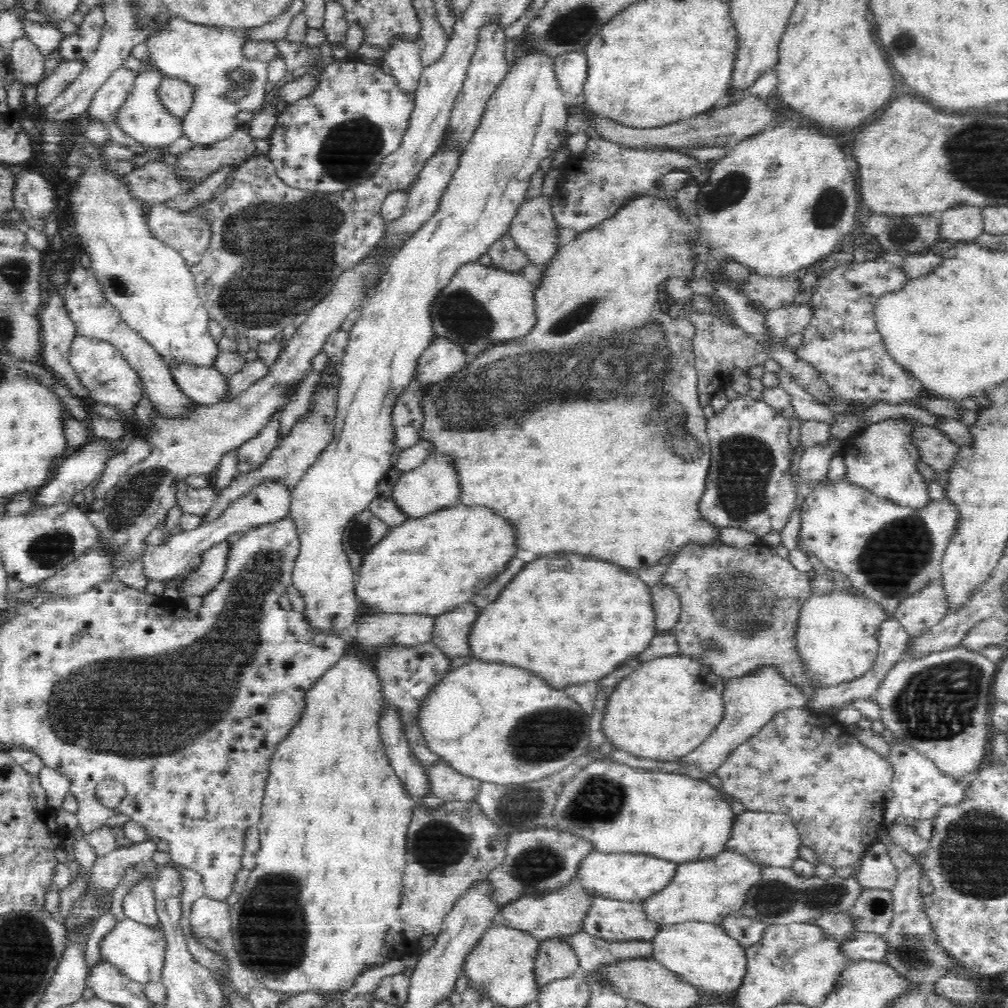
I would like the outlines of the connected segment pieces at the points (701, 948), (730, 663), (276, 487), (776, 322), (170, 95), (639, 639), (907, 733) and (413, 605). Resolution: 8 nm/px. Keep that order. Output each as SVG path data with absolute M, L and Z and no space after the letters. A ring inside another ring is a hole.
M686 921L663 925L650 943L652 958L702 992L721 995L736 991L747 971L745 949L727 935L721 924Z
M690 541L670 552L667 558L669 561L656 585L671 586L669 589L679 598L680 612L673 637L680 654L702 661L724 678L743 679L755 675L762 668L771 668L808 697L820 690L822 686L812 679L804 659L800 657L796 640L799 610L812 592L806 571L794 568L790 561L778 555L775 548L762 542L741 549Z
M280 478L260 480L260 482L256 483L248 492L245 492L241 497L232 500L232 502L228 504L228 508L226 508L220 516L202 522L198 528L183 530L179 534L168 535L164 543L160 545L147 545L142 557L144 561L144 570L146 571L146 575L148 575L148 580L159 581L166 577L170 577L170 579L182 579L190 572L195 561L197 561L205 550L208 550L210 547L214 546L214 544L220 544L220 542L224 542L224 540L230 540L238 534L256 530L258 527L263 527L264 524L272 524L284 520L284 518L289 517L290 505L291 490L288 483L280 481Z
M793 302L784 308L772 310L766 314L766 325L770 327L770 333L778 339L784 339L794 333L802 332L804 327L812 320L814 314L811 302Z
M165 77L160 84L158 96L168 111L182 119L192 108L194 85L173 77Z
M552 552L546 556L538 556L536 560L524 564L524 568L512 578L510 584L504 586L504 590L498 594L498 598L488 604L482 614L476 618L469 634L470 649L474 658L480 660L488 660L488 662L506 662L506 664L514 664L520 668L528 668L532 670L536 676L544 678L550 686L554 688L562 688L578 684L578 682L588 682L592 680L597 682L600 678L604 678L606 674L610 674L612 670L616 670L620 664L626 665L626 660L638 658L641 652L644 652L654 637L655 633L655 612L652 606L651 588L646 584L634 571L629 570L625 566L618 566L606 560L600 560L596 556L580 556L576 552Z
M954 647L951 649L944 649L940 652L933 652L924 654L924 656L918 656L918 658L912 660L902 660L896 662L894 666L887 672L884 680L881 681L880 686L877 688L874 700L877 705L882 708L881 721L886 728L890 730L896 737L902 738L907 744L910 744L913 748L916 748L919 752L922 752L925 756L934 763L938 768L943 769L949 776L954 777L972 777L978 770L984 754L986 754L986 744L988 744L988 725L990 725L989 718L989 706L990 697L992 695L993 680L995 674L999 670L999 664L992 662L986 658L982 653L972 652L962 647Z
M458 502L391 527L388 534L361 560L358 581L355 583L356 598L367 614L418 613L437 617L459 604L468 603L472 596L486 588L500 572L506 570L510 560L514 560L516 550L516 528L506 517L496 514L492 508Z

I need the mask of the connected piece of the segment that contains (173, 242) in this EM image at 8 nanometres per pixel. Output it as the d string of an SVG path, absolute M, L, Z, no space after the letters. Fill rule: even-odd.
M158 203L148 207L147 211L146 221L152 237L178 252L189 267L199 265L212 236L207 220L201 218L201 205L181 212L168 207L165 203Z

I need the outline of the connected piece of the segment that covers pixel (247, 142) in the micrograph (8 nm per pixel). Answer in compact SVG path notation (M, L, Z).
M248 111L239 116L243 125L236 129L226 140L218 141L209 145L192 145L185 152L178 153L178 158L173 164L171 173L185 182L185 184L199 185L204 182L208 176L212 176L216 170L220 170L222 166L240 165L248 158L253 158L256 155L256 146L254 138L250 135L250 120L252 120L253 111Z

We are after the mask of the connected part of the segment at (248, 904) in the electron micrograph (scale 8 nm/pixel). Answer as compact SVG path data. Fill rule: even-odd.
M355 640L354 643L348 644L348 648L343 650L341 657L330 668L328 668L327 671L324 671L320 675L320 678L317 678L315 683L304 693L303 706L304 708L300 713L300 720L298 720L297 724L294 724L292 729L285 734L284 738L280 740L280 744L276 744L276 750L274 750L272 758L268 761L268 780L266 780L263 793L264 798L261 806L261 818L260 822L256 826L259 829L260 848L259 852L255 854L255 867L249 871L247 882L243 890L239 893L240 899L237 901L234 906L234 910L232 911L230 938L232 946L235 947L238 952L240 962L242 962L242 964L244 964L244 966L252 972L253 976L258 980L259 985L264 986L269 990L276 990L277 992L288 994L289 996L294 996L294 994L298 994L298 992L314 992L314 990L322 990L322 992L336 992L336 994L343 995L356 986L352 984L352 980L356 978L356 974L358 974L358 972L362 972L368 964L372 964L372 962L376 962L376 960L378 960L378 952L380 952L382 938L384 938L384 932L386 932L384 916L386 916L388 908L394 908L394 906L398 906L398 904L400 904L400 888L402 888L400 878L402 878L402 866L404 866L404 856L406 856L407 852L407 832L410 826L413 810L417 803L405 792L404 786L397 778L397 775L385 754L381 721L388 712L389 706L383 693L383 686L381 685L380 677L376 672L374 658L368 656L367 652L363 652L363 648L360 647L360 644L356 643Z

